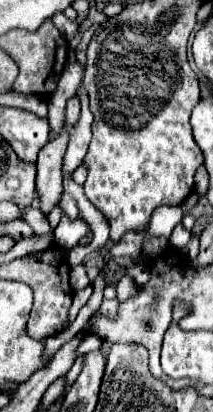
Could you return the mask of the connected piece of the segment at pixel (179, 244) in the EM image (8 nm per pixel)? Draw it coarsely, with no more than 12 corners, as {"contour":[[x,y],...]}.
{"contour":[[178,224],[169,242],[184,248],[191,239],[191,232]]}

